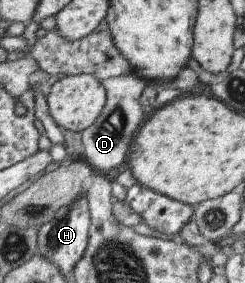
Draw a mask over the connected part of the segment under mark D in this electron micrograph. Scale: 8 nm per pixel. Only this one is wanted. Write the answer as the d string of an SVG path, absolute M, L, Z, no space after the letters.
M137 75L108 77L100 82L106 90L106 104L96 119L96 122L82 131L82 144L84 144L84 160L96 172L112 172L122 162L127 160L130 144L134 140L138 128L142 126L144 112L140 97L149 83Z

